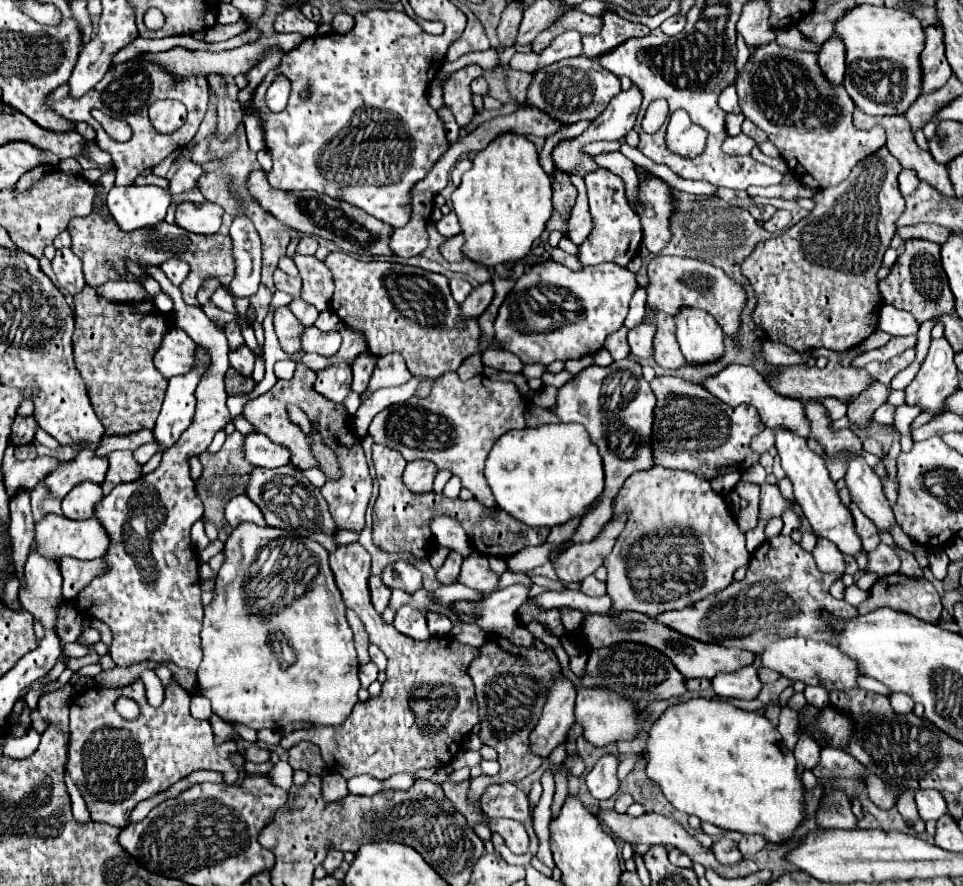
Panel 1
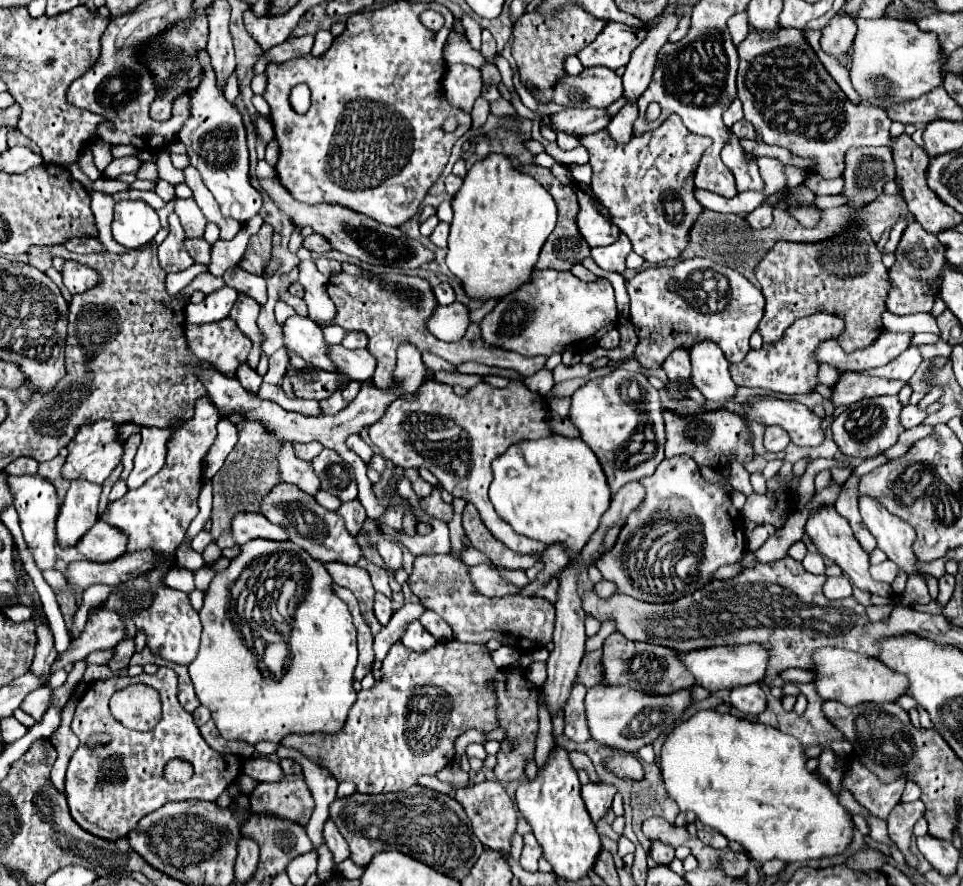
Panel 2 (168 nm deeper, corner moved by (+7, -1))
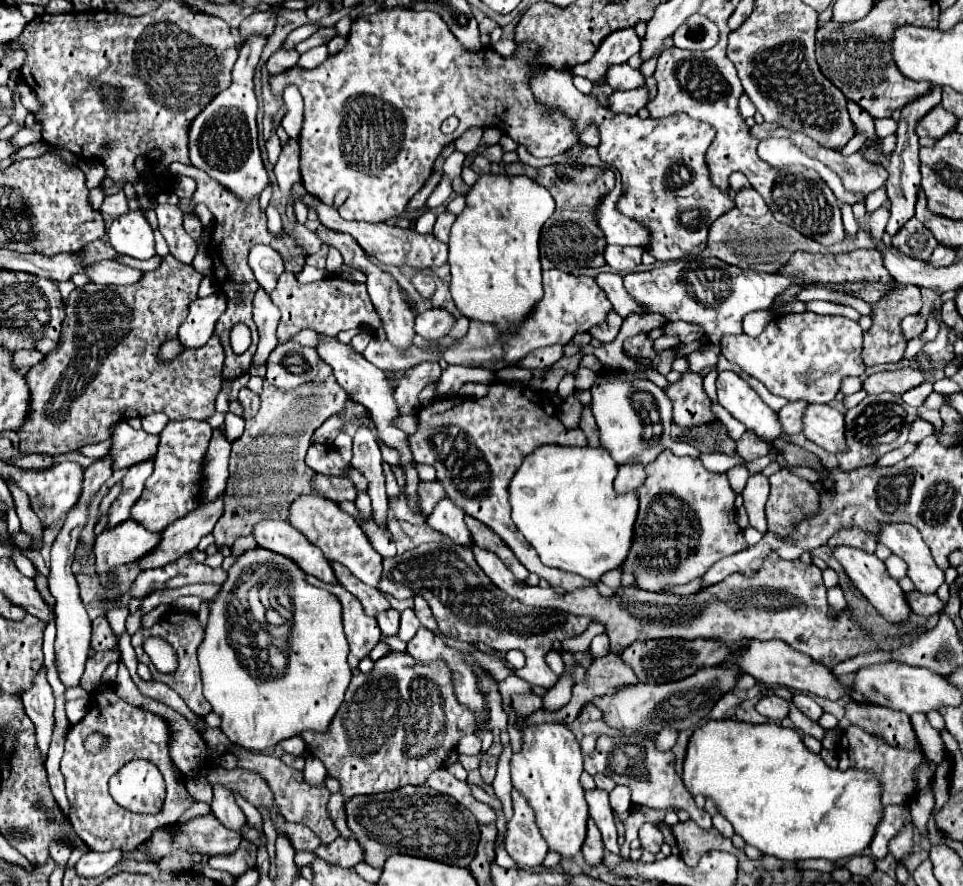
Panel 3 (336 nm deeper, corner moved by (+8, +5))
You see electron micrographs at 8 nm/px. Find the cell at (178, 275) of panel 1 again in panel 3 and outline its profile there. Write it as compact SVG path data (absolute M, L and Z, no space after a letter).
M159 204L155 208L157 212L157 220L159 220L159 230L165 236L171 254L183 262L183 264L191 264L195 254L197 254L197 242L185 232L183 228L183 212L179 210L179 206L173 204Z

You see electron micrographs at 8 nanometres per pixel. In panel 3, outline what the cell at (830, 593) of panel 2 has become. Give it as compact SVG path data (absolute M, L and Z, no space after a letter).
M836 585L827 590L827 602L829 602L829 612L833 612L835 616L843 614L847 610L847 600L845 600L844 592L840 585Z

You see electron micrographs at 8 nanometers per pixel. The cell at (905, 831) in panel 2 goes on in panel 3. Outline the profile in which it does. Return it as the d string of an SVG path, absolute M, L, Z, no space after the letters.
M907 824L905 830L903 830L897 838L893 838L893 842L889 844L891 854L893 854L895 858L903 858L903 856L907 856L907 854L911 852L911 848L913 848L911 838L913 838L913 830L911 830L911 824Z

